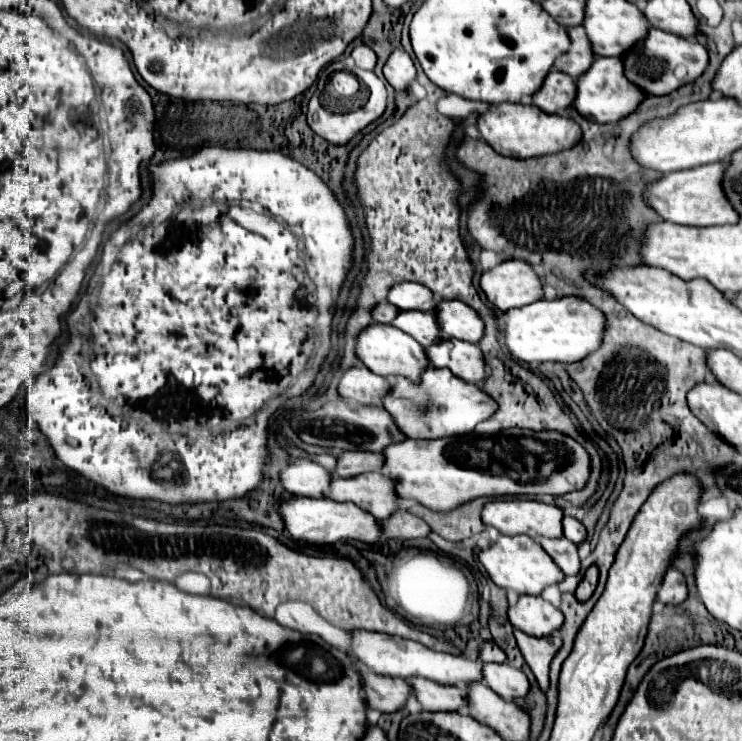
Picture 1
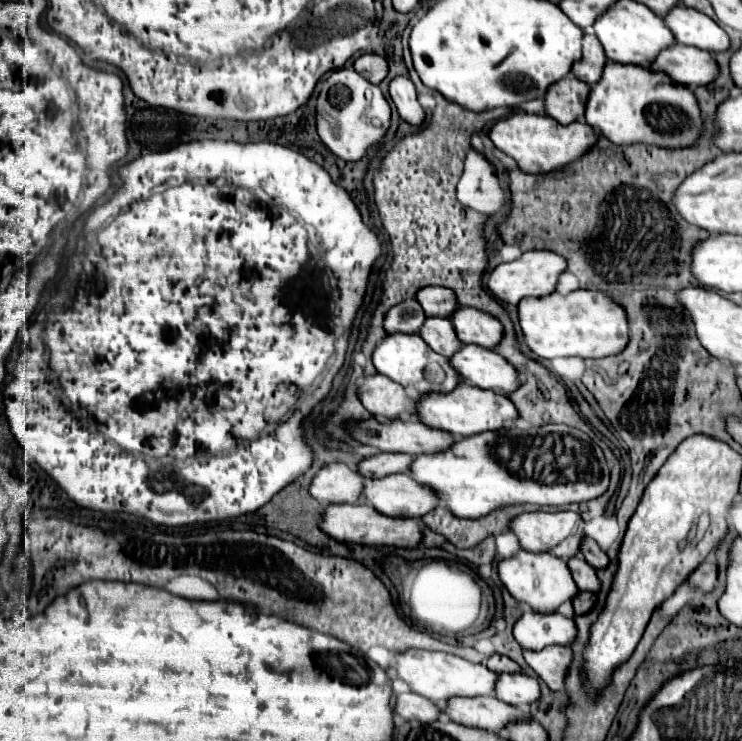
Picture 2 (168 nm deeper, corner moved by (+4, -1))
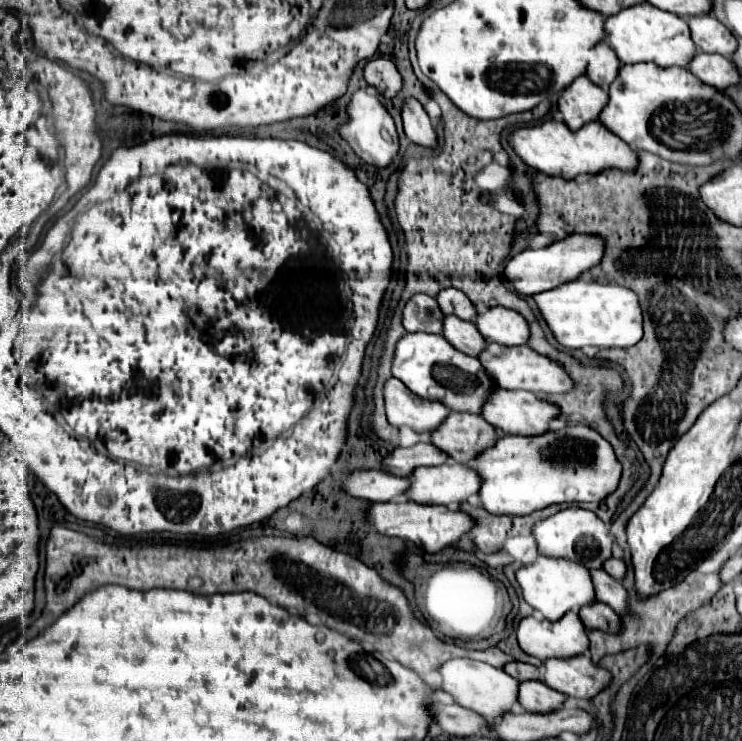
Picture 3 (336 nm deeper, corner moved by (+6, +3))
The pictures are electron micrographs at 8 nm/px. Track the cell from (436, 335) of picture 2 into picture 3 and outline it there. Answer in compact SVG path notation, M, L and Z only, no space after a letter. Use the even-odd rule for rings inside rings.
M446 316L444 324L442 324L442 336L460 352L468 354L468 356L476 356L484 346L484 338L480 336L480 332L476 330L476 326L472 322L460 320L456 316Z

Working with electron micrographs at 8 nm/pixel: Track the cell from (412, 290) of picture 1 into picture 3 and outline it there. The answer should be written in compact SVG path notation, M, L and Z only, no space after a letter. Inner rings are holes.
M444 288L440 290L440 296L436 296L436 302L444 314L454 314L462 320L474 320L476 318L476 308L468 300L468 296L456 288Z

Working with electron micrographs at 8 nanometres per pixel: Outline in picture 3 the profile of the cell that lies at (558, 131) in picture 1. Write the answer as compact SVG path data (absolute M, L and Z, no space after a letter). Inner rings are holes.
M544 120L512 130L508 142L512 150L522 158L522 162L530 168L568 180L580 174L596 174L608 168L632 170L636 166L636 152L600 122L588 122L580 130L570 130L564 122Z

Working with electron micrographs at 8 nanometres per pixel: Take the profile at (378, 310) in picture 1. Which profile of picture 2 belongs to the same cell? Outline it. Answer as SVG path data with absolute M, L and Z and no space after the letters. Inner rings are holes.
M404 300L400 304L396 304L384 320L384 328L388 334L418 334L420 328L424 326L426 314L422 310L422 306L418 304L418 300Z

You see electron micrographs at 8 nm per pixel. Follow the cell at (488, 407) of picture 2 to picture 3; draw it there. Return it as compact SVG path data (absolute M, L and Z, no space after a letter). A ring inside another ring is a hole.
M496 388L484 402L480 416L506 434L540 434L548 420L558 416L558 408L542 402L532 392Z

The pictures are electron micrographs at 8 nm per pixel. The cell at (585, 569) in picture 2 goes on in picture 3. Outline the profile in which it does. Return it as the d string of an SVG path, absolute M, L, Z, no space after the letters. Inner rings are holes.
M590 570L590 576L592 576L592 582L594 582L596 600L610 604L614 612L624 614L626 600L628 600L624 586L618 580L614 580L612 576L608 576L604 570Z

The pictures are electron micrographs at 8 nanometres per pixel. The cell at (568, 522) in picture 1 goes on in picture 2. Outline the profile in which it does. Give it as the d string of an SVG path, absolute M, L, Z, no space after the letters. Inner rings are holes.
M584 538L584 542L582 542L582 556L584 556L584 560L590 566L594 566L598 570L602 570L602 568L606 568L610 564L606 552L600 550L600 546L592 538Z

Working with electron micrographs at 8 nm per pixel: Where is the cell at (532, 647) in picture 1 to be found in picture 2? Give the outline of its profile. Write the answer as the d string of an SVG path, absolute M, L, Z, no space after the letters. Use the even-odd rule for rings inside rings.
M550 646L540 652L524 652L530 668L546 682L550 690L562 690L572 664L572 648Z

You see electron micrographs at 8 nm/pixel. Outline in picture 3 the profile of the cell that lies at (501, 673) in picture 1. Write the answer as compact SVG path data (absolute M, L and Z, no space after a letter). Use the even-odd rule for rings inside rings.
M538 680L520 682L520 686L518 686L518 704L526 712L544 714L544 712L560 708L564 700L566 700L564 694L548 688L544 682L538 682Z

